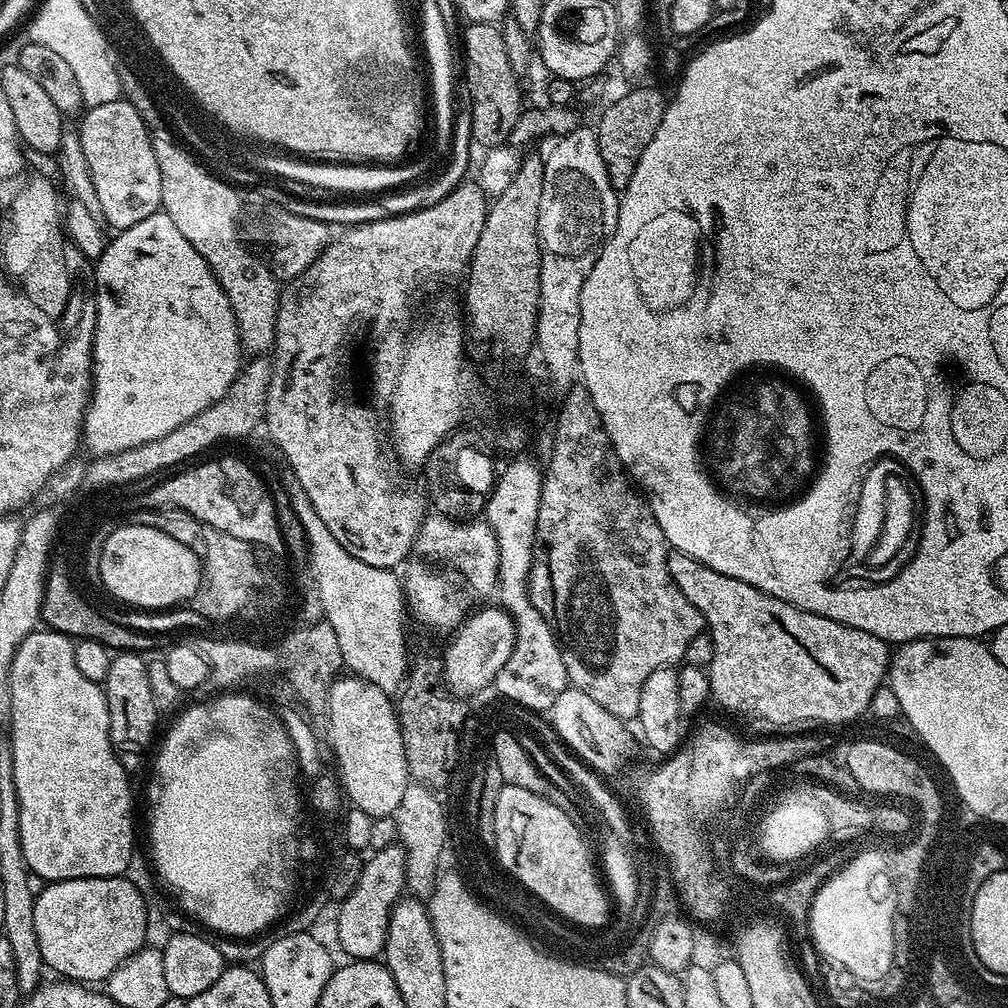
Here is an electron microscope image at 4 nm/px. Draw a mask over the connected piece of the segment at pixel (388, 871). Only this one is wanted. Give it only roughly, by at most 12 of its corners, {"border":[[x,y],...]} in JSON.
{"border":[[399,843],[363,861],[339,901],[336,940],[352,960],[383,953],[408,879]]}

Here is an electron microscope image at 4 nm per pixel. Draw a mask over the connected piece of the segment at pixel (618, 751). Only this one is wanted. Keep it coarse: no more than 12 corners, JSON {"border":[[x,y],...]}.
{"border":[[571,686],[554,698],[557,737],[593,769],[620,768],[629,725]]}

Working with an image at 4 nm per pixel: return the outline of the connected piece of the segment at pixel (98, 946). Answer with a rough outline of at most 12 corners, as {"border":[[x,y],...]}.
{"border":[[123,875],[35,893],[45,965],[85,986],[145,947],[146,896]]}

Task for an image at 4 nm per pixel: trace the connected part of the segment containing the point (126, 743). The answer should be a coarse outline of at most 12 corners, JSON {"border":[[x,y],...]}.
{"border":[[113,655],[102,685],[112,749],[139,766],[156,732],[148,660]]}

